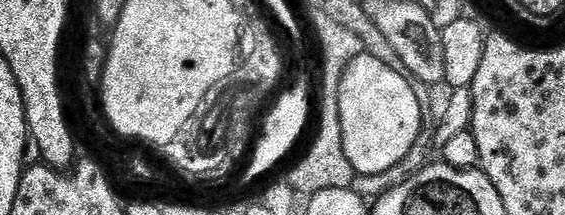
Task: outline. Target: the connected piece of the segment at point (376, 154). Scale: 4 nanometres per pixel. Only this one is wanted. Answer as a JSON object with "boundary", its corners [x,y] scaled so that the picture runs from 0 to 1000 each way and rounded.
{"boundary":[[[648,251],[625,270],[609,326],[602,409],[604,642],[609,651],[614,740],[630,805],[667,814],[685,800],[712,753],[731,698],[752,572],[749,502],[742,488],[742,447],[733,405],[736,409],[736,395],[706,316],[690,316],[681,288]]]}

